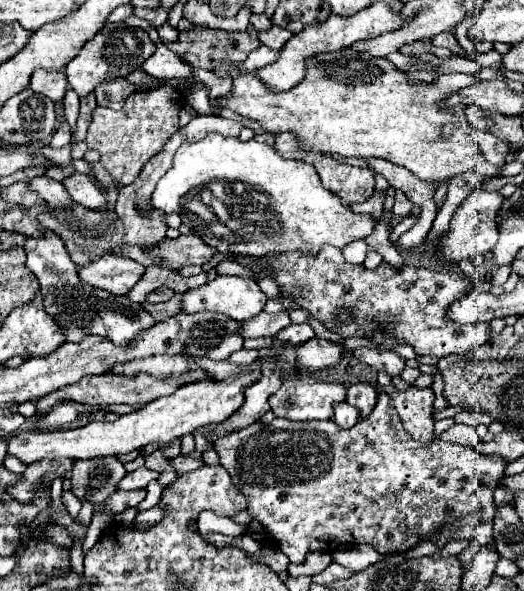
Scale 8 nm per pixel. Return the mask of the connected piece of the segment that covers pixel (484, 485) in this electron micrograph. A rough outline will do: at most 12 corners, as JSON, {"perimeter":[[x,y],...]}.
{"perimeter":[[274,418],[214,442],[270,542],[406,552],[496,514],[504,460]]}

